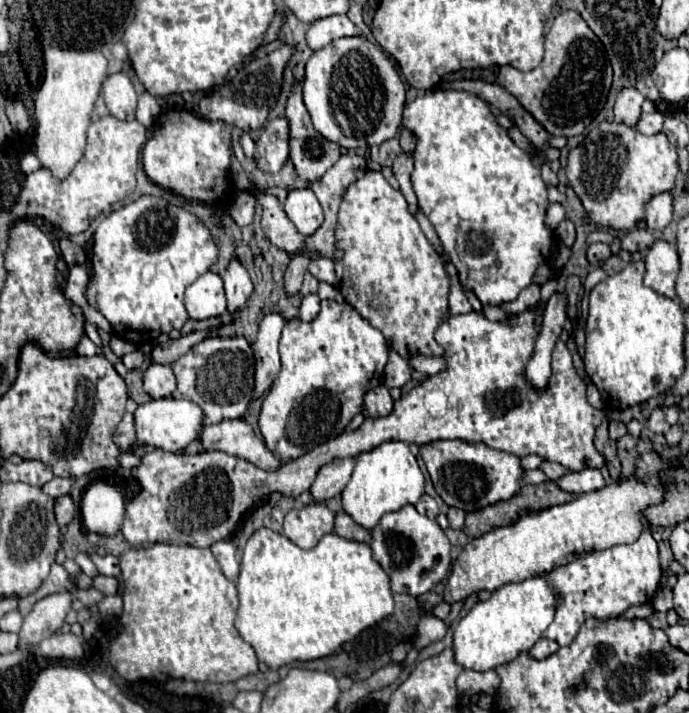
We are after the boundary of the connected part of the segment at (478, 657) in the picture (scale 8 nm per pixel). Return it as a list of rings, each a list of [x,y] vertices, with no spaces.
[[[542,576],[528,578],[518,584],[506,584],[492,592],[484,602],[476,602],[472,610],[458,622],[454,630],[454,662],[464,670],[492,670],[512,662],[520,652],[528,652],[542,632],[550,626],[558,598]]]

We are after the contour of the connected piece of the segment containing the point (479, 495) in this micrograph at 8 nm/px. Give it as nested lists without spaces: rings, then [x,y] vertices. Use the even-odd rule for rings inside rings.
[[[434,440],[420,446],[420,456],[438,496],[448,506],[462,508],[464,512],[480,510],[500,500],[508,500],[522,486],[520,458],[488,448],[482,442],[476,444],[466,440]]]

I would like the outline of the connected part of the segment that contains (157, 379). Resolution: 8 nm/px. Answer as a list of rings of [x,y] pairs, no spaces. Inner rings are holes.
[[[148,366],[144,372],[144,390],[152,398],[168,398],[176,388],[176,378],[172,366]]]

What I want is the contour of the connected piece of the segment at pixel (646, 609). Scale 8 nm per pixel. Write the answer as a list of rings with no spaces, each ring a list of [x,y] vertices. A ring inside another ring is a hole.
[[[632,606],[620,618],[648,618],[652,614],[652,606]]]

